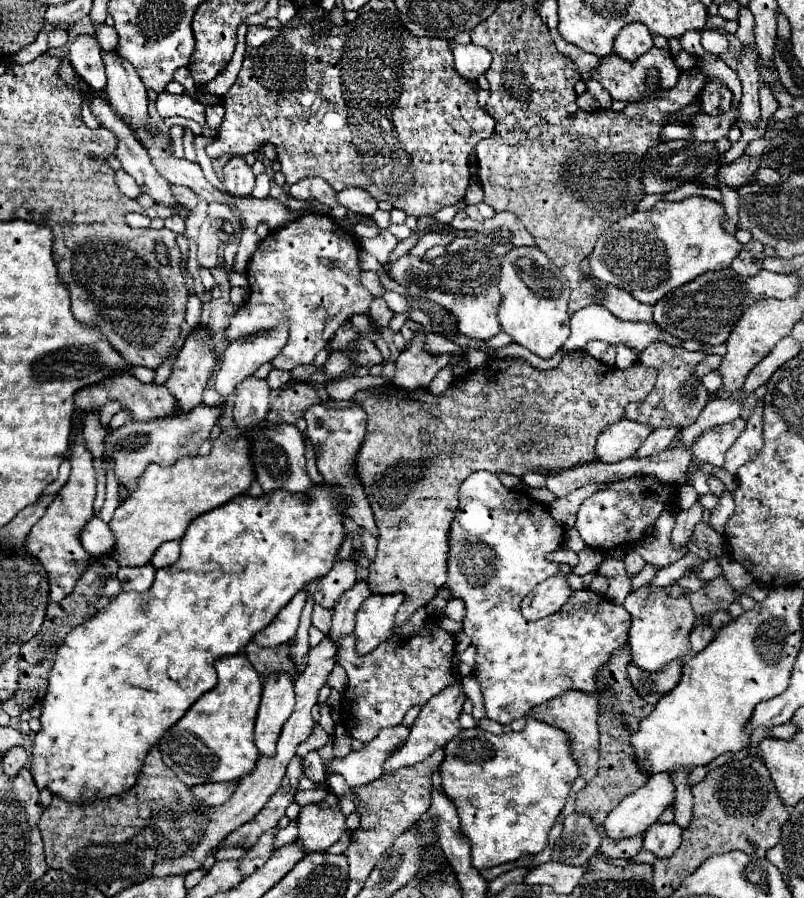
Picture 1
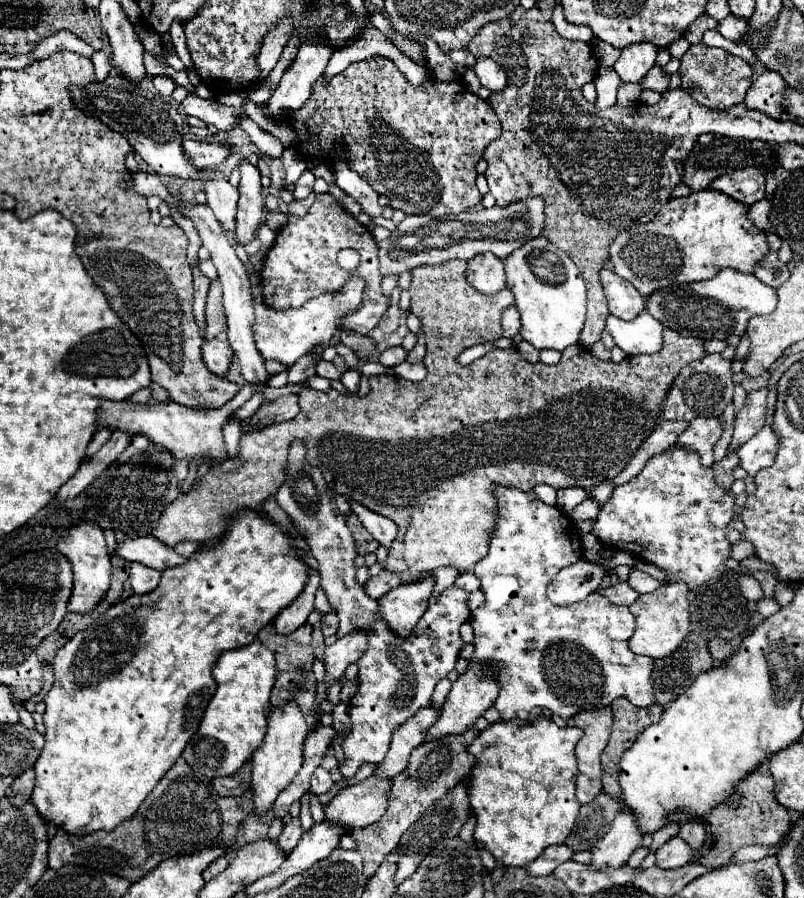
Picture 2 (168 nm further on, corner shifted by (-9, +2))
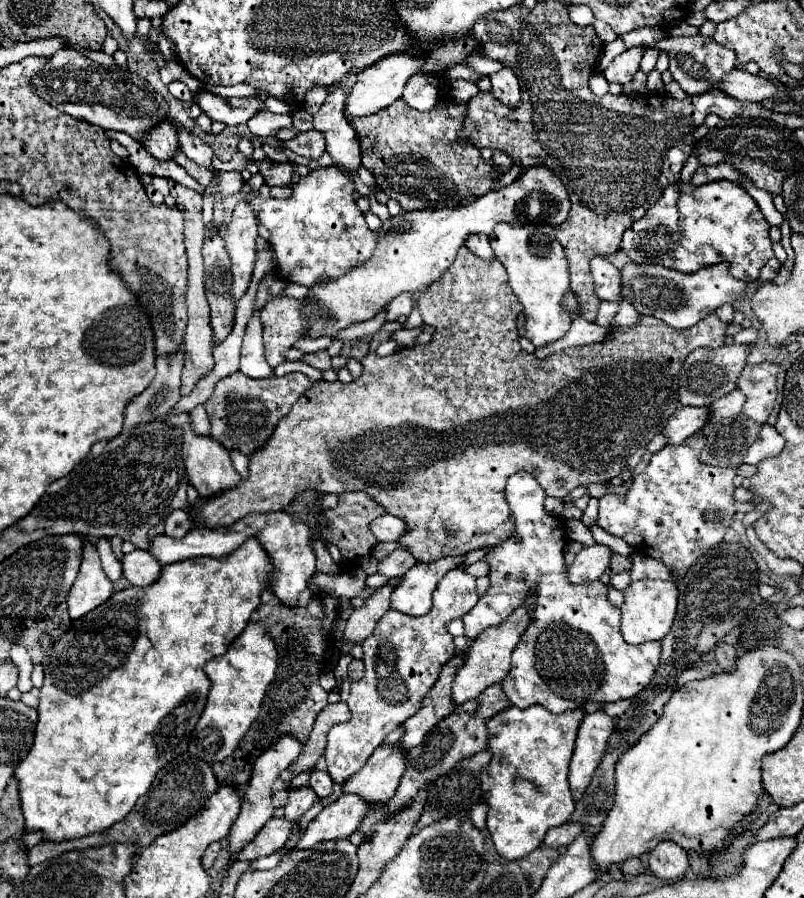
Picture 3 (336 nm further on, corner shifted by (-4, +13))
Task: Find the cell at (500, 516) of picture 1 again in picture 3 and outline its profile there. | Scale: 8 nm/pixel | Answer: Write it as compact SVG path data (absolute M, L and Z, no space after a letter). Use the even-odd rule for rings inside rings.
M514 473L506 483L506 501L514 519L514 533L500 545L488 547L484 561L490 565L490 589L478 599L478 603L462 617L466 637L478 639L490 627L500 625L512 615L514 609L526 603L526 597L534 597L536 605L532 609L530 623L512 653L512 669L508 677L500 683L508 701L518 709L528 709L532 705L542 705L552 713L564 713L578 709L586 703L614 703L628 699L644 691L658 667L661 642L651 641L640 645L630 645L620 633L620 609L608 601L608 585L602 581L586 582L584 585L568 585L564 577L564 551L566 551L566 525L558 517L552 517L544 507L546 493L540 489L536 479L526 473Z

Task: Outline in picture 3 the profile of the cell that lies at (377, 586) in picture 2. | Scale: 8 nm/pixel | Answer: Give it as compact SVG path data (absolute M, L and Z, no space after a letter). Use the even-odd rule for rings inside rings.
M398 547L386 559L382 559L378 563L378 573L386 575L386 577L398 577L398 575L404 575L414 563L416 563L416 559L406 549Z

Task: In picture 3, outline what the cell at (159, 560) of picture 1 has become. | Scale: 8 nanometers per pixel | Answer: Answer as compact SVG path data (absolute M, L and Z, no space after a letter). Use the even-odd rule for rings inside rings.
M180 509L180 511L172 511L172 513L168 515L164 533L168 533L168 537L180 539L180 537L184 537L190 529L192 529L192 525L190 525L190 521L188 521L188 513L186 513L184 509Z

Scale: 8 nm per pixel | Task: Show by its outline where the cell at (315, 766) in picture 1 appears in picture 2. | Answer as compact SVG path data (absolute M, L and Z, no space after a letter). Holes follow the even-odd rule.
M319 766L315 770L315 774L311 776L311 794L317 794L317 796L319 794L325 794L325 792L331 790L331 786L333 786L333 780L331 780L329 772Z

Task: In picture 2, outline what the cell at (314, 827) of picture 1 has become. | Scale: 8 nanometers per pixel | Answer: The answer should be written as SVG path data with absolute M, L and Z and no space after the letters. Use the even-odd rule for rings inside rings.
M369 776L363 782L339 790L339 794L325 806L325 820L341 824L349 830L365 828L377 822L389 804L389 778Z

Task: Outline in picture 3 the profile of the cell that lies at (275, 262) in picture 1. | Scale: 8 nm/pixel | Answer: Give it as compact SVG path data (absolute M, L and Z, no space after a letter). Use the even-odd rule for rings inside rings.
M332 165L314 169L308 177L302 177L298 183L294 183L290 199L280 201L270 197L262 201L258 221L266 225L270 231L270 247L276 253L276 267L282 277L298 285L314 285L318 279L322 279L322 275L338 277L342 271L362 265L364 261L370 259L372 251L376 249L376 233L372 233L366 227L364 215L360 213L352 197L352 191L354 191L352 177Z

